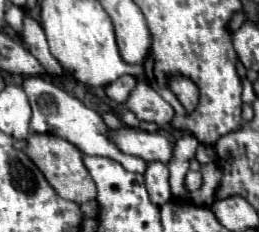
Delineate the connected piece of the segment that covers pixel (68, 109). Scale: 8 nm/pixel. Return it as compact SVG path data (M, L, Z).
M29 77L23 81L23 89L27 93L27 99L31 103L33 115L31 115L31 131L33 133L51 133L57 137L67 139L69 143L73 143L81 153L85 155L99 155L99 157L111 157L117 163L121 163L127 171L133 173L145 173L147 163L139 157L133 155L125 155L121 153L115 143L111 143L107 139L107 125L103 123L101 115L95 109L85 107L77 97L69 95L67 91L63 91L61 87L55 85L55 81L45 79L45 77Z

